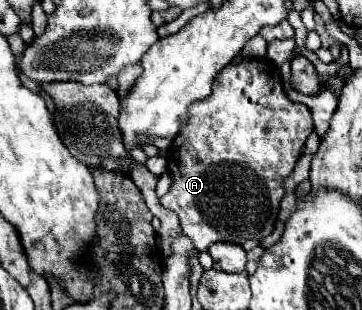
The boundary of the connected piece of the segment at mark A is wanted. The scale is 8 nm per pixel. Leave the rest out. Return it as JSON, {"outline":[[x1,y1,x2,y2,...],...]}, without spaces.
{"outline":[[251,58,229,64,223,72,219,72,219,76,215,76,211,96,191,106,187,124,183,124,179,136,175,136,167,150,167,168,173,176,173,184,161,198,161,204,179,216,183,234,199,252,207,250,215,242,243,244,249,238,261,240,273,230,279,202,285,196,283,178,293,172,313,128,309,108,287,98,281,74,279,70,275,72,275,68,277,66,267,58]]}

